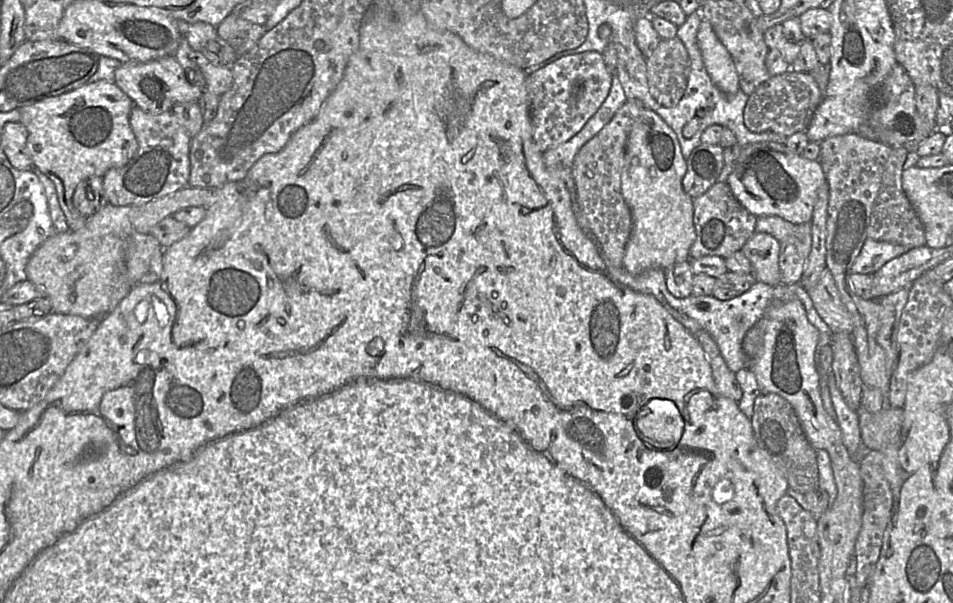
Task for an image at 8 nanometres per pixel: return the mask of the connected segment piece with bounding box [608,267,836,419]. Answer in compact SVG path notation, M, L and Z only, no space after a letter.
M609 267L608 271L610 273L610 279L614 283L620 283L638 293L653 295L666 308L666 310L692 334L696 335L699 332L707 332L716 342L720 354L724 358L729 369L734 373L738 372L739 369L744 366L750 368L750 361L746 363L743 351L743 340L747 331L758 320L760 320L767 309L772 305L791 300L800 300L805 308L809 322L819 331L819 341L815 350L815 363L819 374L819 390L822 405L833 419L836 418L836 413L830 398L827 384L827 373L824 367L820 364L821 349L830 343L831 333L828 326L815 309L807 290L805 290L799 283L770 286L764 282L755 280L749 290L729 300L719 300L712 295L689 295L685 298L676 298L667 290L666 272L664 269L650 269L639 275L629 274L625 269L623 269L623 267L618 268L618 270Z

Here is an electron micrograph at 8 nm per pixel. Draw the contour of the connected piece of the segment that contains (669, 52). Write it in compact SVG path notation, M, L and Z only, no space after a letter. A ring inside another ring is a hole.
M674 37L661 40L646 59L650 94L663 107L678 104L687 87L689 54L684 43Z

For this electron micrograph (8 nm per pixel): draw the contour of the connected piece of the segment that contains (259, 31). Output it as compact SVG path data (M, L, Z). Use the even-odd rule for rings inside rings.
M230 13L216 26L217 36L226 41L240 56L253 48L266 32L265 25L242 20Z

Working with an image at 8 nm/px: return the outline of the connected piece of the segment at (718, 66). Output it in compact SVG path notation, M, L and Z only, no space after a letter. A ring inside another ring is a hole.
M704 17L697 32L697 45L703 64L714 85L725 94L735 94L740 90L734 61L716 36L710 22Z

